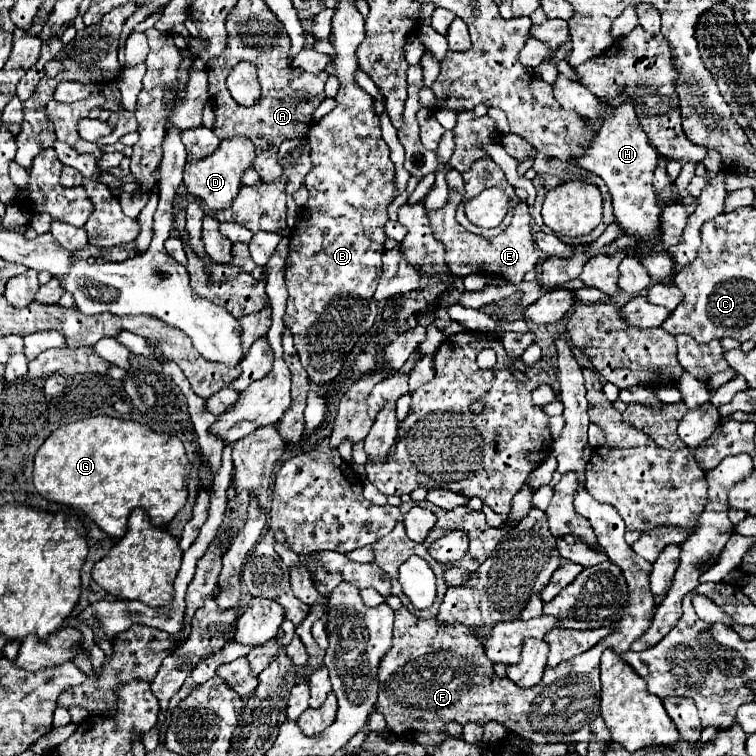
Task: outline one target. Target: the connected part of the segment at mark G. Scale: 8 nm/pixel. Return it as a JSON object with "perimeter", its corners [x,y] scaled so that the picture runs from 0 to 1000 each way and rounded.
{"perimeter":[[[122,552],[77,565],[56,586],[45,604],[45,644],[48,649],[71,665],[103,673],[122,687],[138,705],[159,713],[167,705],[169,681],[177,673],[190,673],[206,697],[220,697],[228,684],[243,671],[249,657],[249,607],[243,589],[235,578],[206,573],[188,560],[161,557],[148,552]]]}

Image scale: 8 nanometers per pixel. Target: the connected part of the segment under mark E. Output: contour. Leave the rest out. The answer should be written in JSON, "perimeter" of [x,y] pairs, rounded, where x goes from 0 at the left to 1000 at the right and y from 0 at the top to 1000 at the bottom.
{"perimeter":[[[595,224],[590,229],[590,239],[595,247],[595,263],[593,271],[579,276],[579,279],[569,279],[569,300],[574,306],[574,313],[590,327],[590,351],[595,353],[595,358],[606,366],[622,364],[622,361],[632,361],[632,364],[648,364],[648,366],[667,366],[675,374],[688,374],[693,369],[693,364],[698,358],[704,358],[712,351],[712,327],[706,321],[706,311],[701,303],[701,279],[698,271],[693,266],[688,266],[680,274],[680,287],[677,295],[656,313],[638,313],[638,311],[627,311],[622,306],[616,306],[603,290],[603,274],[611,266],[614,258],[614,242],[611,242],[611,231],[603,224]]]}

